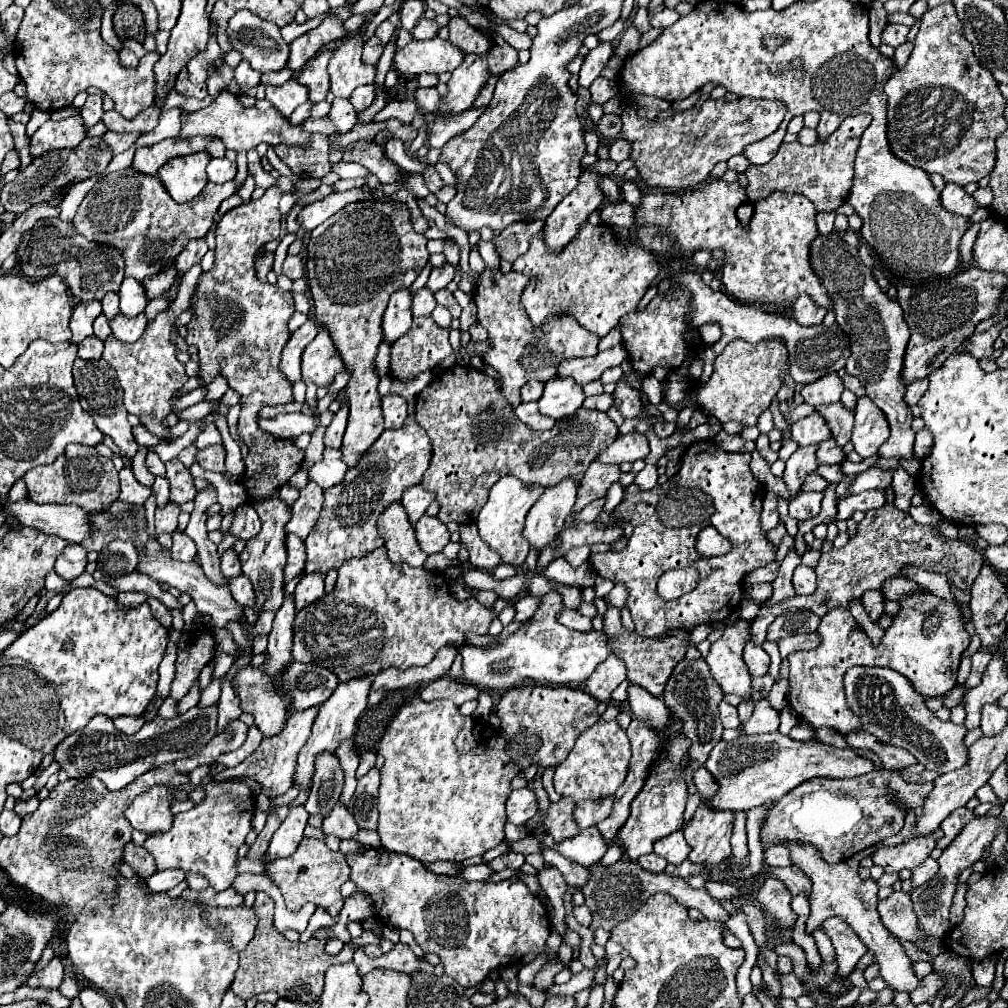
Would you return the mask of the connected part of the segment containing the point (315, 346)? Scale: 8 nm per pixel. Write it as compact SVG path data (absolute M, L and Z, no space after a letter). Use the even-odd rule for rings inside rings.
M325 329L317 333L317 337L305 347L301 357L301 379L311 381L317 387L327 387L335 373L343 369L343 361L335 353L335 345Z

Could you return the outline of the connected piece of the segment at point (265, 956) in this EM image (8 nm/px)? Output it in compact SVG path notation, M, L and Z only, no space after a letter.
M257 891L257 897L255 897L255 903L253 907L255 909L255 915L259 919L257 927L255 927L255 935L251 939L251 943L239 953L241 959L239 959L239 969L235 973L235 979L231 983L231 991L235 991L241 999L249 999L253 997L253 991L255 995L257 993L263 993L263 991L277 991L281 997L287 997L287 999L299 999L299 1001L317 1001L324 987L325 971L329 965L337 963L337 961L349 961L353 959L353 949L359 947L359 945L369 945L369 943L379 943L379 937L377 935L371 935L367 931L363 931L361 937L353 939L349 945L345 945L345 949L339 953L339 957L331 957L323 951L327 939L317 939L317 937L311 937L309 941L287 941L283 937L283 933L279 933L274 928L273 917L275 909L275 901L263 893L263 891Z

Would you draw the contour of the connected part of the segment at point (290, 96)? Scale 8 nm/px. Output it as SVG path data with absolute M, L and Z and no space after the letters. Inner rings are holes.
M291 79L281 87L265 87L265 95L283 117L289 117L295 107L307 101L307 87L297 79Z

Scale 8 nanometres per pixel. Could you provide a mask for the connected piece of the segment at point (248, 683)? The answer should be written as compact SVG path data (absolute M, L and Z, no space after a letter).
M249 665L239 671L235 679L235 691L241 699L243 713L253 715L255 727L263 733L263 737L279 735L285 729L287 703L283 701L283 697L275 697L275 693L271 693L269 675Z

